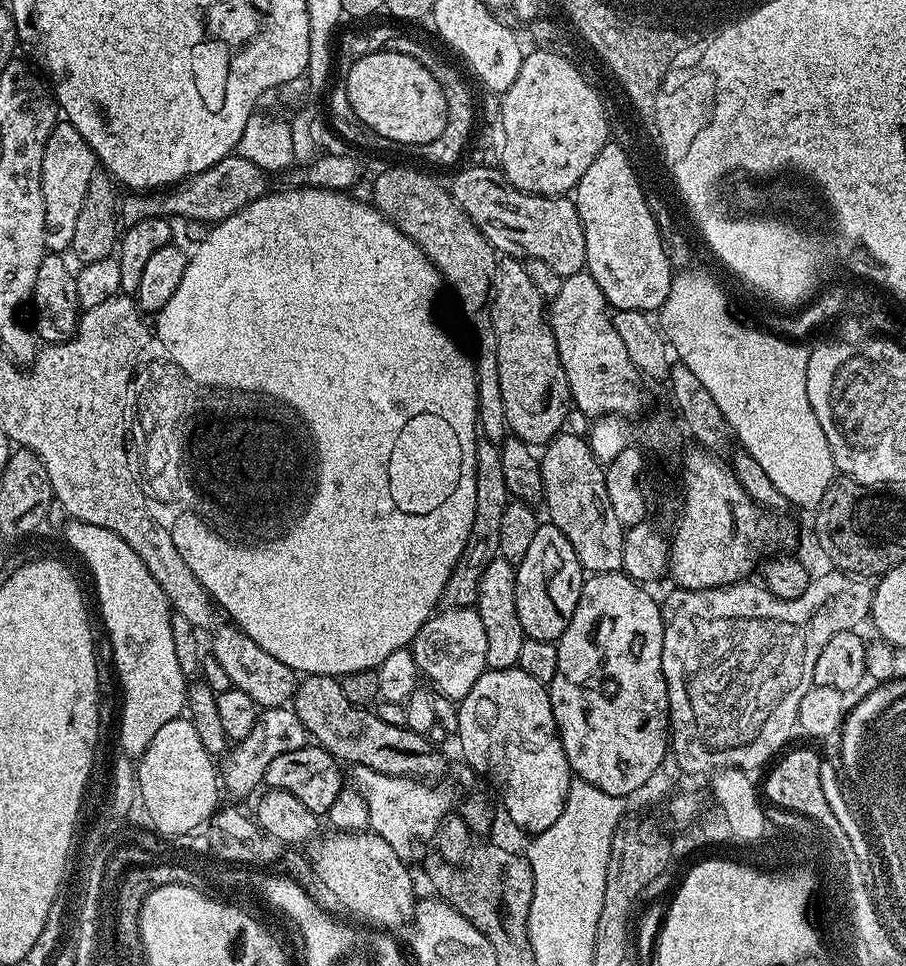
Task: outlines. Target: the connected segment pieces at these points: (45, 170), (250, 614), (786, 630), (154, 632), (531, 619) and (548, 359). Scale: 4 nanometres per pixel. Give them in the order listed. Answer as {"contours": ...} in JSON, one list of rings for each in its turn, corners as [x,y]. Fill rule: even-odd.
{"contours":[[[[58,122],[46,142],[46,154],[42,154],[42,202],[44,203],[44,233],[46,249],[52,254],[64,254],[74,242],[74,229],[78,214],[83,210],[90,182],[97,175],[98,161],[92,148],[67,122]]],[[[303,187],[288,188],[285,192],[269,191],[257,198],[256,201],[250,202],[244,209],[230,214],[224,221],[213,223],[207,229],[203,240],[191,249],[186,274],[182,274],[182,282],[178,282],[178,290],[174,290],[170,302],[166,302],[166,306],[162,306],[160,313],[162,314],[164,344],[168,344],[168,348],[172,348],[172,356],[176,356],[176,360],[180,360],[180,364],[184,364],[184,368],[188,368],[188,372],[192,372],[192,376],[196,376],[196,380],[204,380],[204,384],[216,386],[216,396],[196,396],[196,392],[192,392],[192,396],[196,400],[194,400],[194,410],[190,414],[190,424],[188,424],[188,428],[194,428],[194,424],[208,420],[208,436],[212,436],[212,432],[216,432],[216,448],[180,448],[178,462],[174,468],[178,472],[180,486],[182,488],[200,488],[200,484],[204,484],[204,480],[208,480],[208,476],[216,476],[218,482],[225,484],[229,475],[224,468],[224,452],[244,452],[244,448],[248,448],[248,444],[252,444],[252,440],[262,440],[264,444],[268,444],[268,464],[272,470],[272,484],[268,488],[268,498],[272,498],[272,500],[268,502],[268,506],[272,508],[272,512],[276,508],[276,514],[272,514],[272,516],[276,516],[276,522],[280,524],[280,530],[274,532],[274,536],[278,534],[278,538],[274,538],[272,543],[268,543],[265,548],[232,548],[227,542],[220,540],[222,547],[216,549],[212,548],[212,540],[204,540],[204,548],[194,548],[188,552],[188,556],[196,556],[196,569],[193,572],[199,577],[201,586],[206,591],[210,590],[220,598],[220,606],[227,606],[233,616],[236,616],[244,624],[244,628],[252,631],[250,638],[254,638],[254,642],[258,642],[258,646],[262,646],[262,650],[266,650],[266,654],[274,654],[274,658],[278,658],[278,662],[286,662],[286,666],[290,666],[297,674],[339,678],[358,670],[366,670],[367,668],[375,670],[390,654],[394,654],[394,650],[409,647],[412,639],[418,634],[418,630],[422,630],[422,626],[437,611],[440,595],[446,586],[446,578],[450,578],[454,566],[462,558],[462,550],[470,538],[470,526],[474,526],[474,482],[476,481],[476,442],[478,439],[476,365],[473,357],[469,353],[467,356],[452,341],[451,334],[436,321],[436,295],[439,294],[440,288],[442,289],[442,277],[440,271],[430,262],[428,255],[408,237],[407,232],[400,229],[400,225],[389,220],[387,216],[382,215],[371,203],[365,202],[363,204],[362,201],[348,196],[352,194],[347,191],[335,188]],[[312,276],[320,276],[320,284],[328,284],[328,288],[320,288],[320,292],[328,292],[328,300],[300,300],[300,288],[304,288],[304,292],[308,292],[308,288],[316,288],[316,284],[312,284]],[[332,284],[348,284],[348,288],[344,288],[344,300],[336,300],[336,292],[332,292]]],[[[843,570],[827,571],[812,578],[806,590],[793,600],[778,598],[753,582],[706,590],[676,586],[662,600],[662,674],[672,678],[704,674],[708,678],[708,774],[715,773],[719,764],[754,765],[761,760],[771,761],[785,747],[783,744],[791,738],[792,731],[797,731],[798,706],[802,706],[802,698],[813,686],[814,666],[822,646],[834,634],[859,629],[859,624],[869,619],[873,585]]],[[[69,519],[67,523],[63,525],[64,540],[92,571],[92,580],[96,583],[94,594],[102,599],[108,626],[112,629],[120,672],[123,672],[124,688],[127,688],[127,712],[124,712],[122,741],[128,753],[138,758],[154,739],[154,734],[158,734],[158,730],[162,730],[166,722],[181,719],[185,711],[189,685],[182,669],[178,667],[178,657],[174,654],[174,634],[170,630],[174,611],[168,604],[166,594],[162,592],[162,586],[158,586],[158,582],[154,580],[154,574],[150,574],[142,558],[138,558],[138,554],[134,554],[132,547],[122,538],[118,538],[118,534],[102,530],[102,526],[90,526],[90,522],[81,520]]],[[[551,522],[541,523],[526,550],[526,558],[516,565],[518,622],[522,622],[525,637],[529,640],[559,640],[566,626],[570,626],[585,579],[586,571],[566,535]]],[[[501,255],[497,259],[491,312],[490,331],[496,339],[498,378],[502,381],[502,406],[506,406],[508,431],[526,445],[548,445],[565,427],[572,395],[546,315],[545,298],[526,274],[523,263],[514,256]]]]}

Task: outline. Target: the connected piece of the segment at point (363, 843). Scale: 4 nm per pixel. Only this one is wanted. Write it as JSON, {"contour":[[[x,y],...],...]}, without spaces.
{"contour":[[[328,830],[317,835],[315,839],[307,845],[308,860],[312,863],[312,872],[324,883],[324,888],[345,908],[348,912],[353,912],[360,920],[365,920],[365,925],[375,926],[381,930],[397,930],[409,923],[412,919],[412,909],[414,907],[414,895],[412,896],[412,876],[408,873],[408,868],[402,857],[395,852],[382,838],[374,831],[366,832],[337,832]]]}

